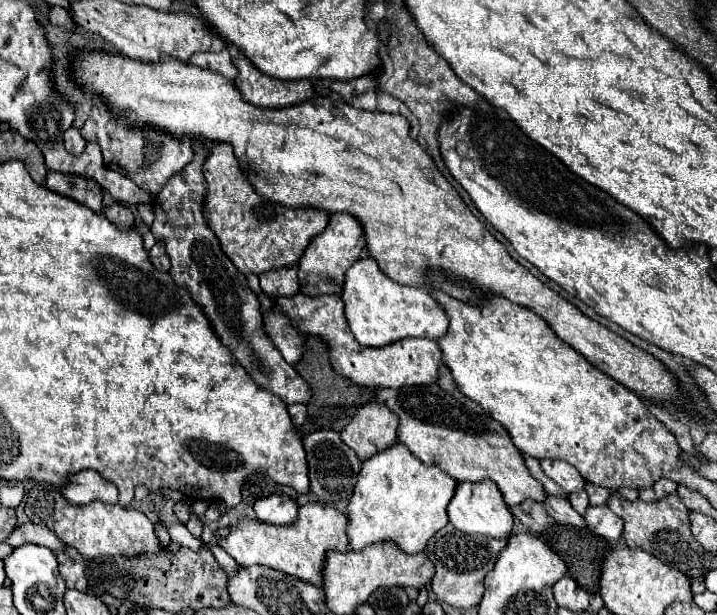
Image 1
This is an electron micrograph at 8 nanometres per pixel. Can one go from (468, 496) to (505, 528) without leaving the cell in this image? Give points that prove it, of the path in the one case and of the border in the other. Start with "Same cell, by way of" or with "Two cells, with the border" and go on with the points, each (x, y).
Same cell, by way of (463, 499), (476, 519)

